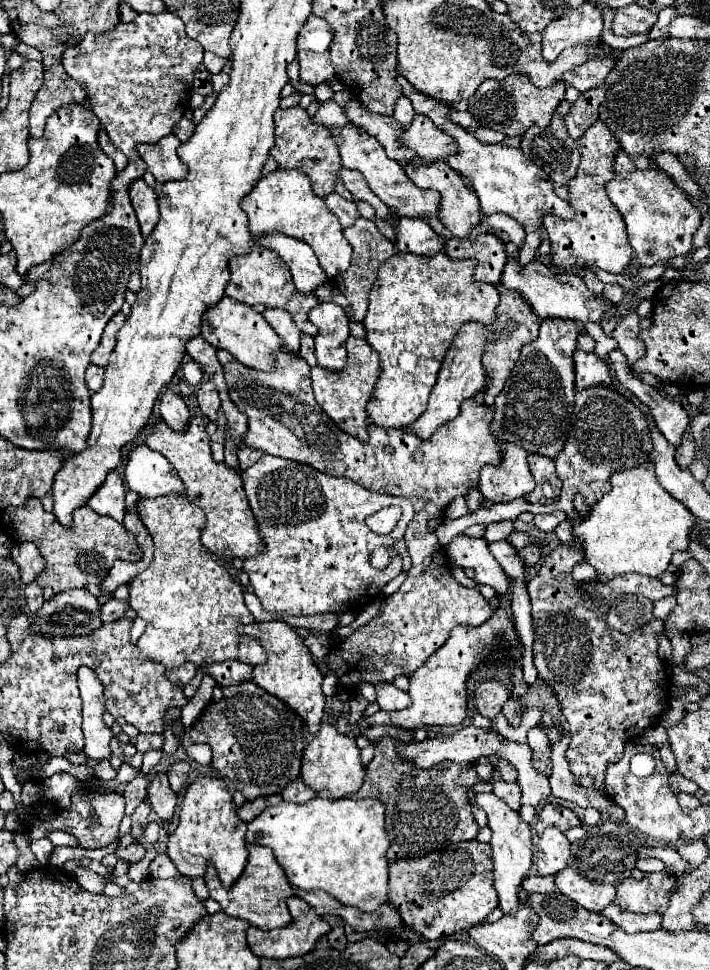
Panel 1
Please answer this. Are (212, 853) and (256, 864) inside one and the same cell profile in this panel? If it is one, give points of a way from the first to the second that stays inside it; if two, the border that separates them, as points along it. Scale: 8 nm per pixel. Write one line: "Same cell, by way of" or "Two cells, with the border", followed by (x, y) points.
Two cells, with the border (202, 877), (205, 874), (207, 865), (211, 864), (217, 870), (221, 883), (224, 886), (231, 886), (241, 876), (247, 864), (248, 849), (246, 844)

